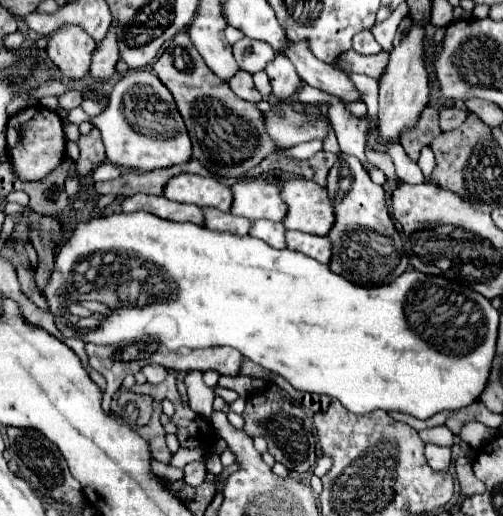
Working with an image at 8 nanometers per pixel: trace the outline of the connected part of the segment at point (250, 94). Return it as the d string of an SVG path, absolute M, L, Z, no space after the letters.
M239 71L239 73L229 81L229 87L235 91L237 97L241 97L241 99L245 99L245 101L251 101L251 103L259 103L259 101L261 101L261 93L255 89L253 77L251 77L249 73Z

